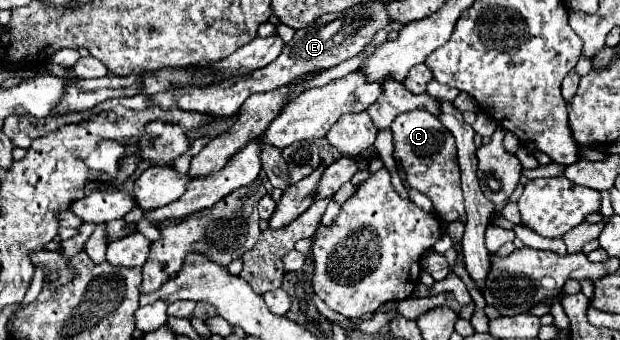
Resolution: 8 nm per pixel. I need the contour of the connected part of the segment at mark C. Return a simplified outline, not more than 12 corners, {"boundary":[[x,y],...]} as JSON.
{"boundary":[[427,111],[393,121],[393,157],[443,221],[465,213],[453,135]]}

